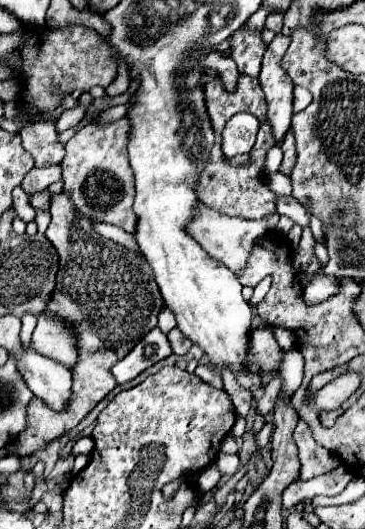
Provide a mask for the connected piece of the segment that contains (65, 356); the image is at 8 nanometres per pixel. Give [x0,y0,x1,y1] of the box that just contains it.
[30,315,78,367]

